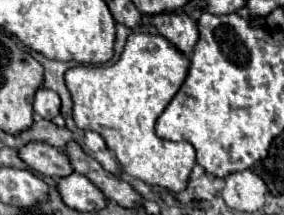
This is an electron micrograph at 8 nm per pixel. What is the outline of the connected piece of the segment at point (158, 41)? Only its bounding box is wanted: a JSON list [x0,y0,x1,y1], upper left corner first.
[66,34,196,192]

